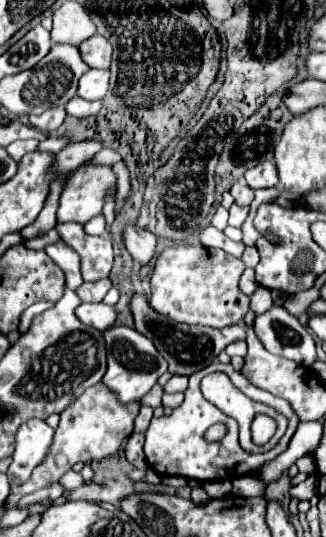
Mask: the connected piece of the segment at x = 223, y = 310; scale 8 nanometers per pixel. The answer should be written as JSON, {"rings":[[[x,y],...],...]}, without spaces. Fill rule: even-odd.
{"rings":[[[175,245],[165,249],[155,263],[151,275],[151,297],[149,305],[157,313],[189,325],[209,325],[209,327],[227,327],[239,323],[249,311],[249,297],[239,291],[239,277],[245,271],[241,259],[231,257],[219,249],[207,249],[203,245]]]}

